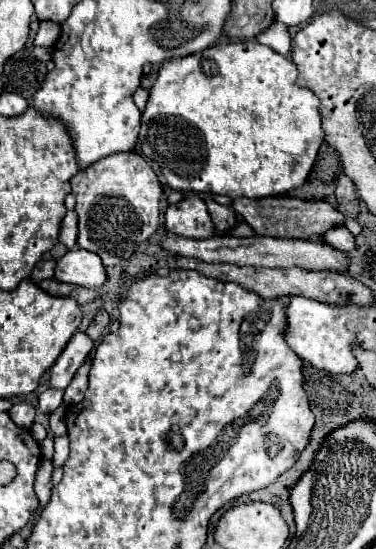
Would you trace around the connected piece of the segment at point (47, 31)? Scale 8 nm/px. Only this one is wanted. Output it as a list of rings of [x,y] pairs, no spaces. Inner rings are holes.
[[[40,23],[40,31],[34,39],[34,45],[44,45],[44,47],[52,47],[58,39],[58,33],[60,33],[60,25],[56,23]]]

